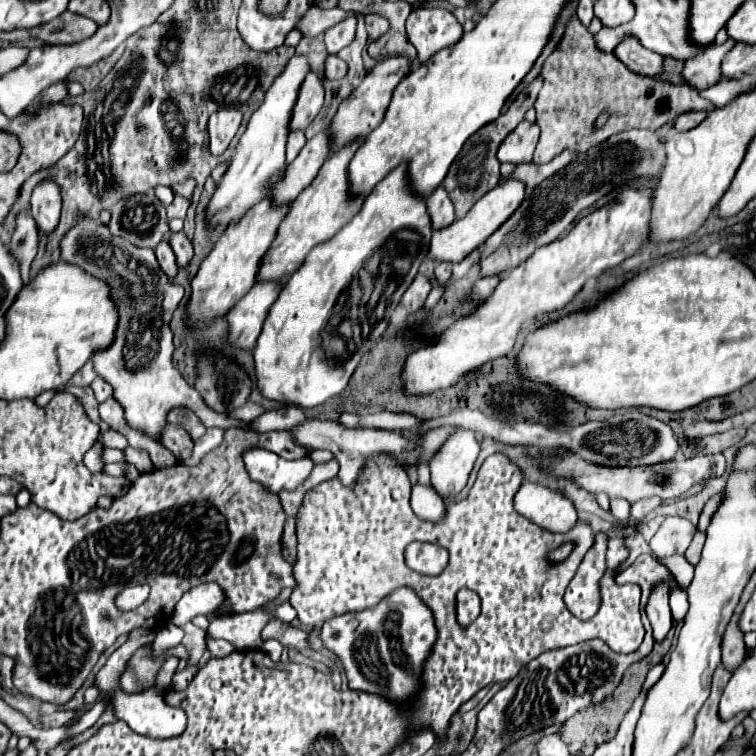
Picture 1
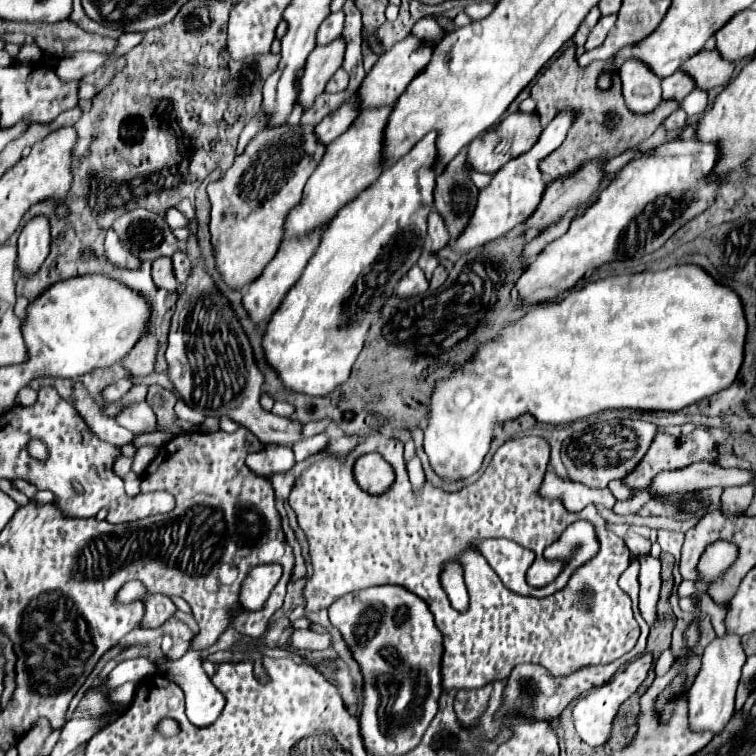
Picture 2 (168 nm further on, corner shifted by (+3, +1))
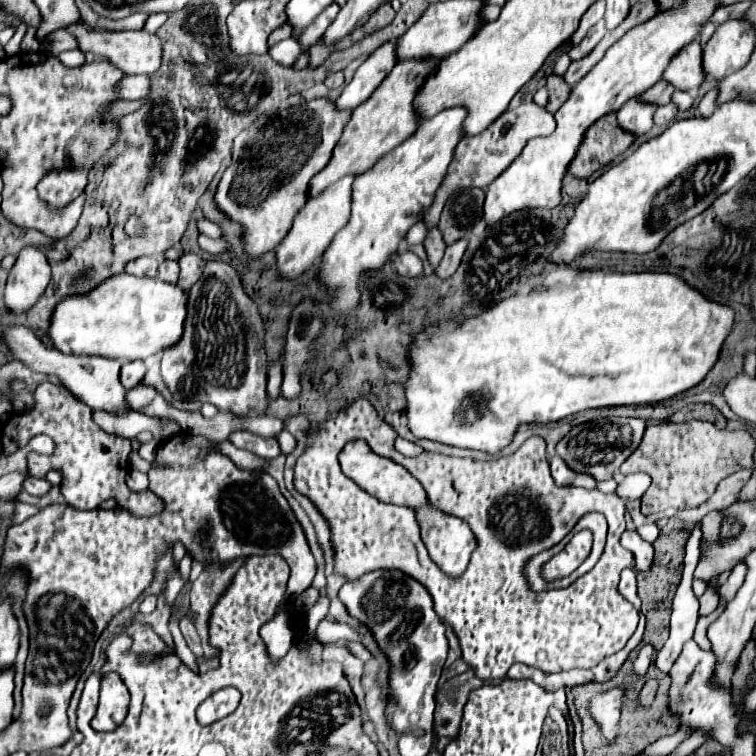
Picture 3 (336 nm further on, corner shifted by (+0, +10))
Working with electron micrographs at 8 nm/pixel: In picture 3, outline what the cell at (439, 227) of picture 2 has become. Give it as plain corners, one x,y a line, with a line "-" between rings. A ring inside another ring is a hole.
438,225
428,231
428,237
426,237
426,241
424,241
424,247
426,247
426,253
428,253
428,259
430,259
432,267
436,267
436,265
440,263
442,255
444,255
444,249
446,249

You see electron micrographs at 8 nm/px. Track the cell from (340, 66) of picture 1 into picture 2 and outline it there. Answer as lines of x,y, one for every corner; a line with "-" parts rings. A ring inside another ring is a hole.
339,68
339,70
333,74
333,78
327,82
325,92
331,92
331,94
333,94
333,92
341,92
341,90
345,90
347,82
349,82
349,76
345,74
343,68

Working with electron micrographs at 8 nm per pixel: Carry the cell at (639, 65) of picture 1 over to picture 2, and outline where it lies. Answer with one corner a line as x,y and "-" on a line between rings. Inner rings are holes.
637,60
623,64
621,72
623,98
633,114
649,114
661,104
661,78

